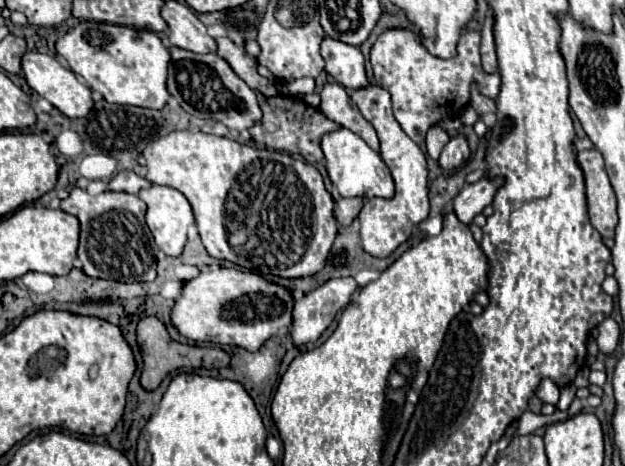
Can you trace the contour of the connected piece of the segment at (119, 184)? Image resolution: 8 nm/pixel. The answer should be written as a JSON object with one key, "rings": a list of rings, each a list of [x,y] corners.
{"rings":[[[119,171],[109,183],[107,183],[107,189],[111,191],[125,191],[125,193],[139,193],[141,189],[145,187],[151,187],[153,183],[139,177],[137,173],[133,171]]]}

